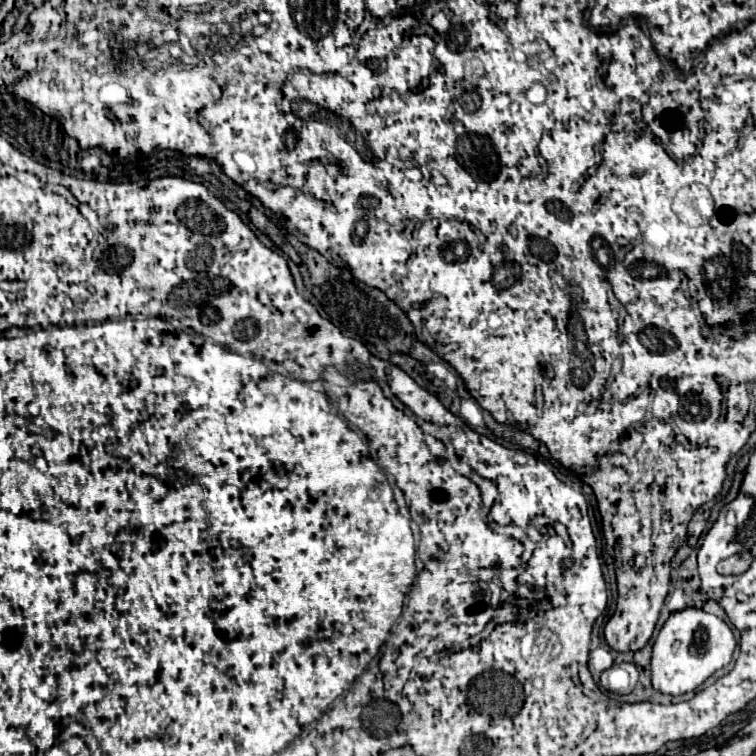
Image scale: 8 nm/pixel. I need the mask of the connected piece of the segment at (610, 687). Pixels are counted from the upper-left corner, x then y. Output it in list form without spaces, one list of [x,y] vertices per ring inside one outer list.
[[[614,664],[612,668],[604,670],[600,676],[600,684],[604,690],[614,694],[630,694],[638,682],[638,670],[634,664]]]

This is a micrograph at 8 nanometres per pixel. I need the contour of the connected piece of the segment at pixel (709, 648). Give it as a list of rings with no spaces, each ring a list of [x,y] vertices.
[[[686,608],[682,612],[670,614],[652,648],[654,690],[680,696],[696,690],[706,678],[710,678],[720,668],[728,666],[728,662],[732,660],[732,652],[736,648],[736,640],[730,626],[718,616],[696,608]]]

